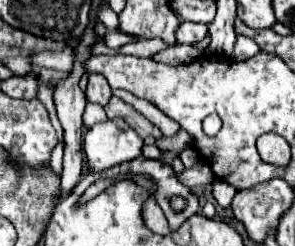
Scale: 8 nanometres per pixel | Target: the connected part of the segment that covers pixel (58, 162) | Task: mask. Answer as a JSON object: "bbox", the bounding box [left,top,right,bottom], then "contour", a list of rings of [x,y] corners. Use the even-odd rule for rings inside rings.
{"bbox":[50,142,64,174],"contour":[[[58,142],[54,146],[52,158],[50,158],[50,164],[52,164],[52,168],[54,168],[56,174],[60,174],[60,170],[62,170],[62,152],[64,152],[64,142]]]}

